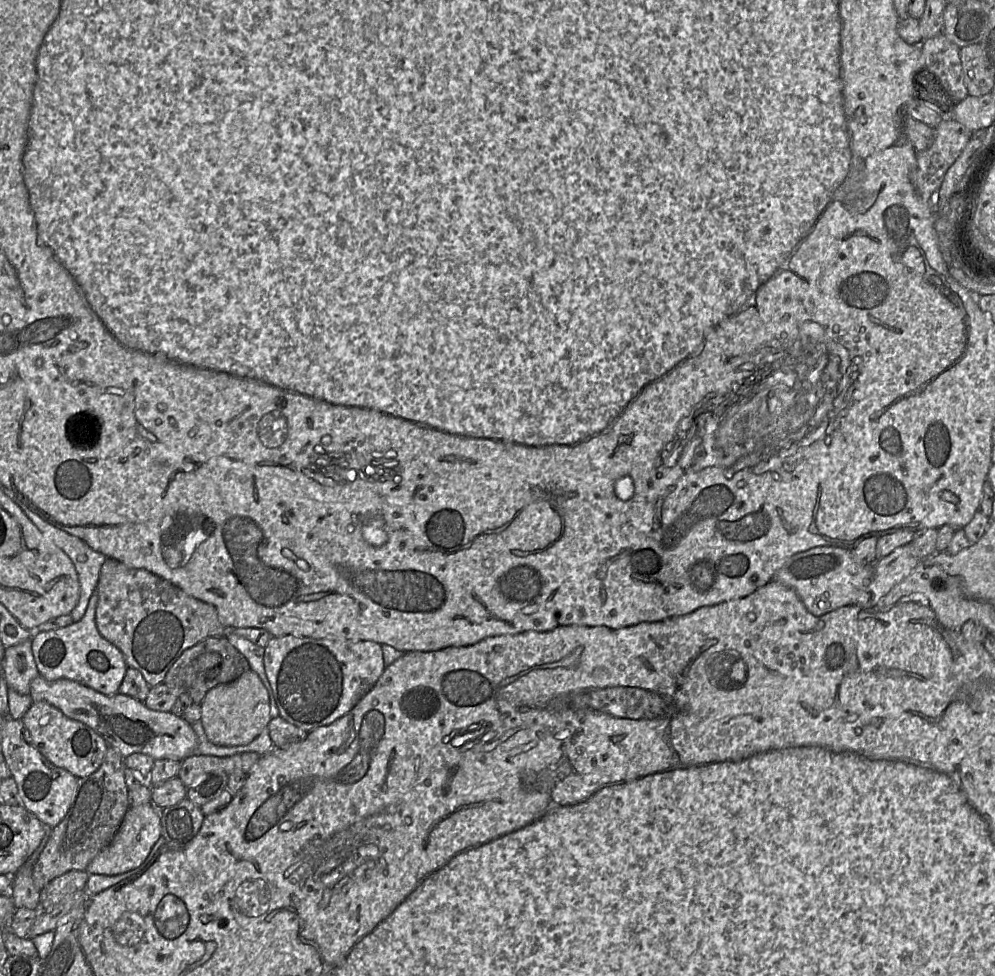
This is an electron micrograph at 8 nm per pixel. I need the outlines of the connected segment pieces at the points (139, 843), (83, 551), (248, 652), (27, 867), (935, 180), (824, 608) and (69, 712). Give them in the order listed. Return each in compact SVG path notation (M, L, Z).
M152 803L130 806L111 843L89 863L86 872L98 875L117 875L141 866L161 837L160 814Z
M23 503L17 504L35 526L46 537L51 539L74 564L80 584L80 596L70 615L74 623L78 622L85 614L89 600L96 589L101 567L107 557L100 552L94 551L78 537L50 524Z
M231 630L226 631L225 637L229 640L231 645L234 648L236 648L248 660L250 665L250 670L254 671L259 676L265 688L267 689L270 708L271 708L270 711L271 718L280 716L270 682L265 673L265 668L264 668L265 649L235 634Z
M29 858L19 868L13 876L13 883L10 891L5 895L10 895L13 899L16 909L27 908L39 910L40 892L33 883L32 872L36 861Z
M943 117L942 121L935 127L933 144L927 150L917 152L916 168L911 172L911 181L924 200L934 202L947 170L959 157L971 136L972 132L952 117Z
M818 546L791 556L772 580L793 589L811 614L822 616L842 606L853 605L871 581L873 567L857 563L849 549Z
M39 675L31 681L29 695L33 702L45 701L67 717L87 725L105 740L108 747L117 750L124 758L133 753L142 753L154 760L182 761L195 754L197 735L189 722L171 712L151 710L142 701L119 692L105 695L69 679L50 681Z

